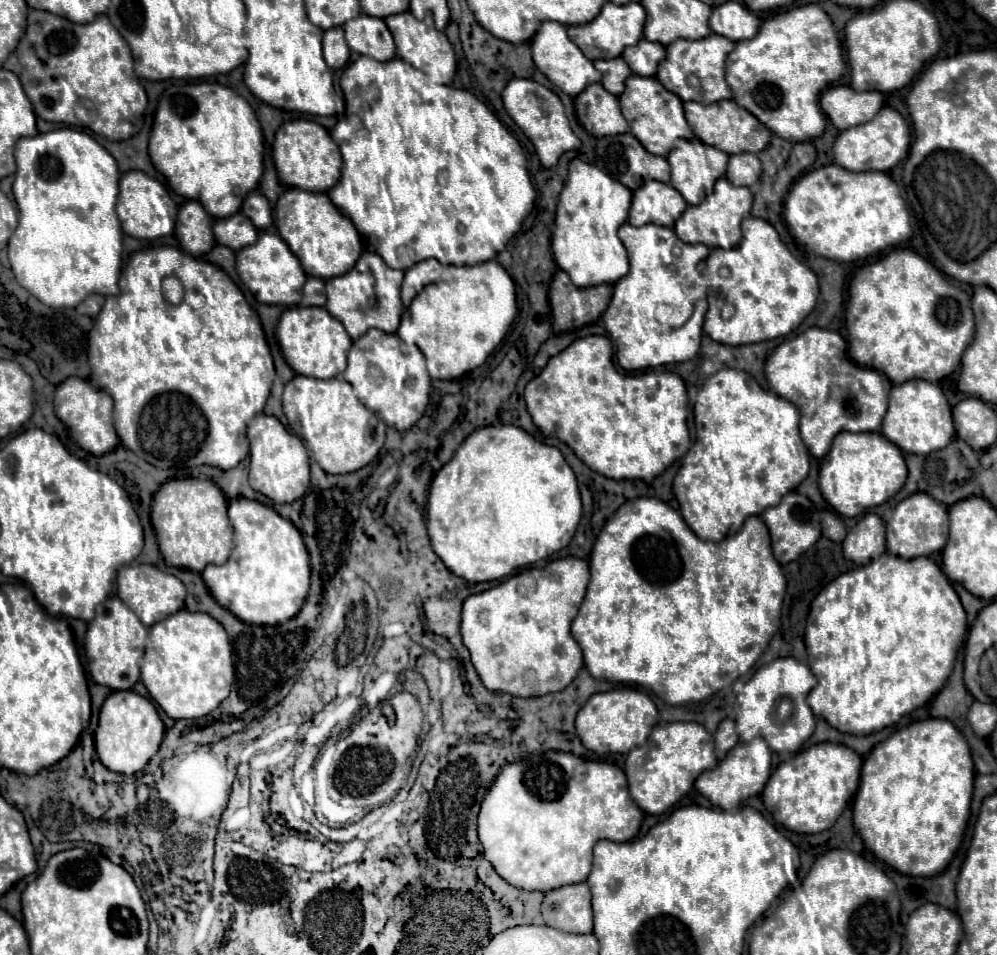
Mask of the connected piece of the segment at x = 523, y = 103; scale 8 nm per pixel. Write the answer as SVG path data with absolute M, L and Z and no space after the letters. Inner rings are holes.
M516 78L506 84L506 88L502 92L502 100L504 100L504 108L510 114L510 118L520 126L520 130L534 144L536 154L538 154L544 168L554 168L558 164L558 158L564 152L580 148L580 140L576 138L576 134L572 132L572 128L568 124L568 118L564 114L564 106L552 90L544 88L542 84L538 84L534 80Z

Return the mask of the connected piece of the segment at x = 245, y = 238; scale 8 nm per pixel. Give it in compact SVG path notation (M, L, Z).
M236 212L236 216L228 216L228 220L214 222L214 236L218 244L228 246L232 250L240 250L256 242L258 230L242 212Z

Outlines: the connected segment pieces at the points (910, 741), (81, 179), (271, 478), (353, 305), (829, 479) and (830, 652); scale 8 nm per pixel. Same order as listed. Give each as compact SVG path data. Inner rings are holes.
M928 718L928 720L914 721L894 731L890 738L880 742L866 756L864 766L862 766L862 776L860 776L860 788L858 788L856 798L854 798L854 828L858 830L860 838L864 840L864 846L870 848L888 866L896 868L900 874L908 874L908 876L936 876L948 866L948 862L952 860L952 856L957 852L958 844L962 840L964 826L966 826L966 820L968 820L968 814L970 814L972 782L974 782L974 764L972 764L972 756L970 756L970 746L968 746L966 738L958 732L958 728L946 718Z
M58 128L46 134L38 134L32 138L20 138L16 142L16 180L14 180L14 198L18 204L18 228L16 232L10 236L8 240L8 258L10 258L10 266L12 272L18 280L20 286L24 286L32 296L36 296L40 302L52 306L52 308L74 308L78 306L88 294L118 294L118 274L120 274L120 266L122 266L122 228L116 216L116 198L118 198L118 180L120 180L120 172L116 166L116 160L88 134L72 130L72 128Z
M268 414L256 416L246 434L250 440L250 486L278 504L294 502L304 496L310 482L308 450L304 442L290 434L276 416Z
M362 252L356 266L346 272L344 276L334 276L326 280L326 310L336 316L352 340L366 334L368 328L378 328L382 332L396 332L402 316L402 302L400 302L400 286L402 286L404 272L390 268L380 256L374 252ZM372 302L372 308L370 308Z
M840 432L832 442L832 450L820 464L820 492L824 500L842 516L858 516L866 508L874 508L892 498L906 480L904 454L896 444L884 440L880 432Z
M882 554L880 558L872 560L866 566L854 568L850 572L840 574L836 580L832 580L814 600L810 606L810 614L806 620L806 632L804 632L804 644L806 644L806 654L808 654L808 666L812 668L814 676L818 678L816 688L812 688L812 692L808 694L808 706L812 708L812 712L820 718L824 718L826 722L830 722L830 726L834 726L840 732L846 734L872 734L878 732L886 726L896 724L904 714L920 708L929 703L935 695L944 686L944 682L948 680L954 660L956 660L956 650L962 644L964 636L968 632L968 622L966 622L966 612L962 608L962 602L958 598L958 594L954 592L952 584L948 582L948 578L942 574L942 570L926 556L918 556L912 560L904 560L900 556L892 556L892 554Z

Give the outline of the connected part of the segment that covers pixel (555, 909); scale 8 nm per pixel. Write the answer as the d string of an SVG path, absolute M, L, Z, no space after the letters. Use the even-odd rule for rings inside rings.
M586 882L562 886L544 894L544 922L562 932L588 934L592 932L590 888Z

